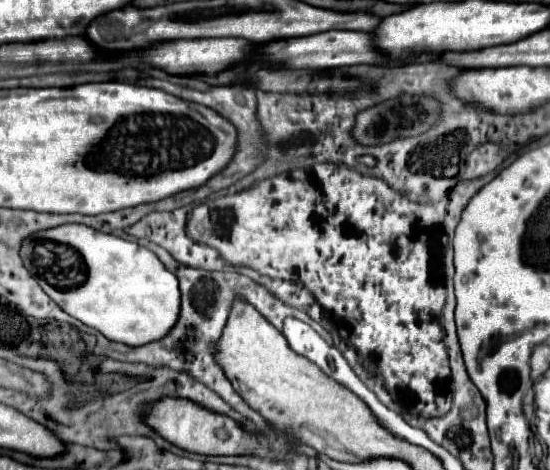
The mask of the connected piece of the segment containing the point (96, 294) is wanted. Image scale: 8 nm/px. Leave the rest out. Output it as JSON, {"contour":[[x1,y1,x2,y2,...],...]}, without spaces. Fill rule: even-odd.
{"contour":[[67,223,53,229,33,233,21,247,21,259,31,275,39,281,39,287,71,317,103,333,107,339,139,347,161,339,175,325,179,317,179,285,177,277,169,273,155,253,149,249,125,241,121,237,95,231,81,223]]}

